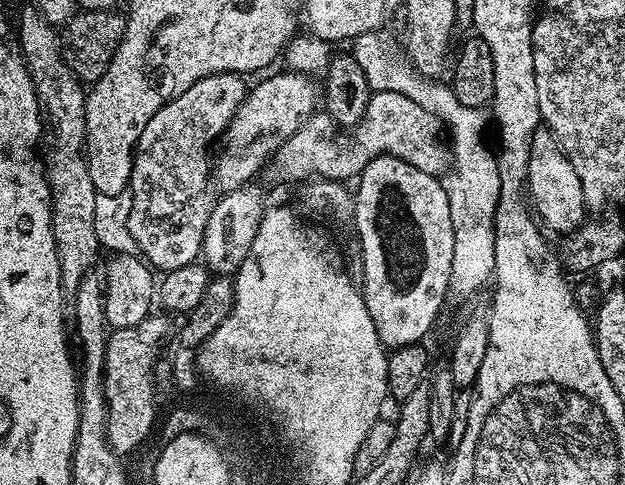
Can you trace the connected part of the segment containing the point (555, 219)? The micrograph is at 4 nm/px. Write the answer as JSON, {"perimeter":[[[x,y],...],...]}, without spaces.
{"perimeter":[[[538,129],[530,136],[528,173],[524,187],[528,192],[533,214],[537,216],[547,232],[559,231],[559,236],[565,237],[587,222],[588,211],[584,206],[584,189],[580,185],[580,177],[576,169],[572,169],[568,157],[549,130]]]}

